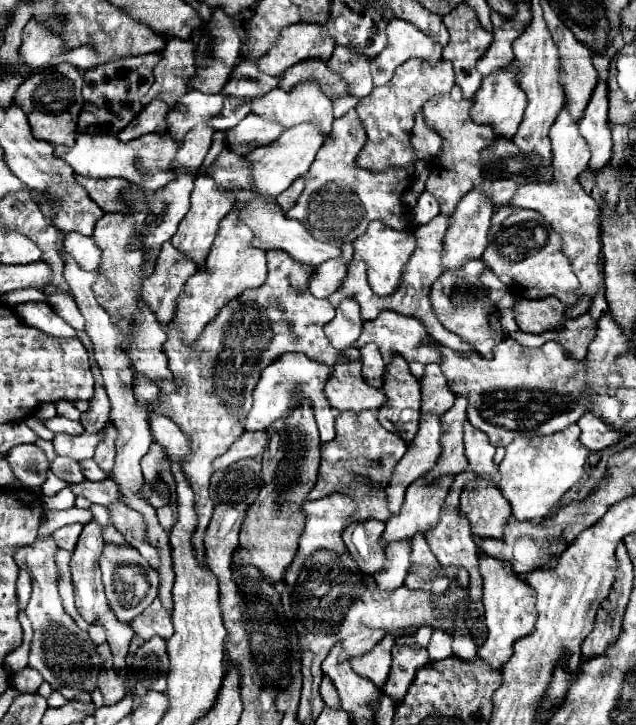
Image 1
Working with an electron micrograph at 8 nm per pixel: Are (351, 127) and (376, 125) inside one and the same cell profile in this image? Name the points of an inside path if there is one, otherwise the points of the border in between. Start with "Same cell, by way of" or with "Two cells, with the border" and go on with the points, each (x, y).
Two cells, with the border (356, 109), (361, 123), (367, 132), (367, 142), (357, 159), (359, 167)

